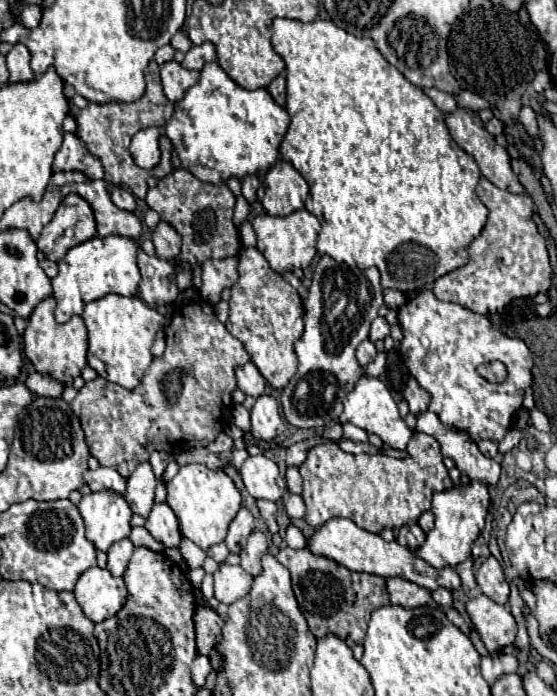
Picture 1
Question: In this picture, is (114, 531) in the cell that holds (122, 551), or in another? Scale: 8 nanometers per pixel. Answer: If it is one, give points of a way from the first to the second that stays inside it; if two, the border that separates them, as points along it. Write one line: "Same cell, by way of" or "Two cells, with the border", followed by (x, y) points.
Two cells, with the border (107, 552), (112, 548), (112, 545), (115, 545), (118, 541), (128, 538)

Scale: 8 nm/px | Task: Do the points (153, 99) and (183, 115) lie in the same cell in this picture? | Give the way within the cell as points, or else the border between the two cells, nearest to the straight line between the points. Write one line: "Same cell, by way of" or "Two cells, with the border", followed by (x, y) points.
Two cells, with the border (130, 149), (129, 146), (136, 133), (150, 127), (162, 128), (166, 123), (169, 123), (174, 114), (175, 104)

